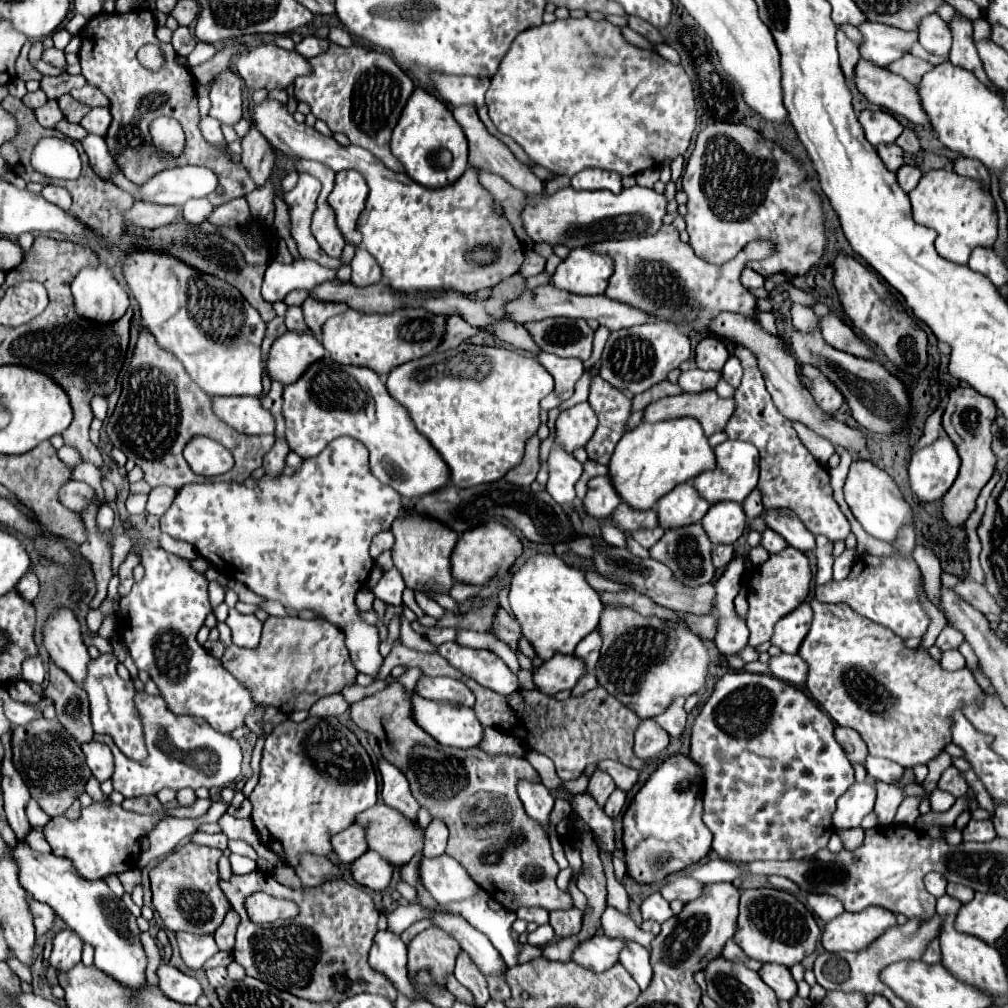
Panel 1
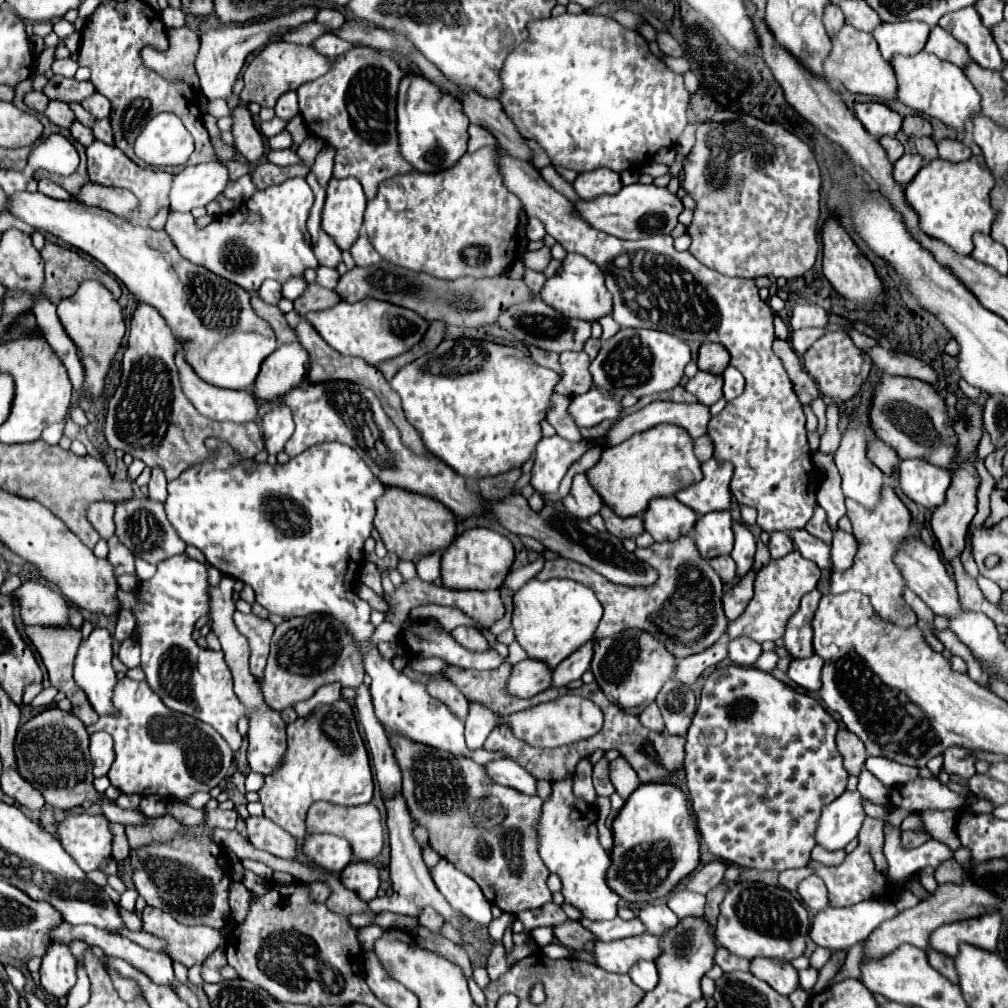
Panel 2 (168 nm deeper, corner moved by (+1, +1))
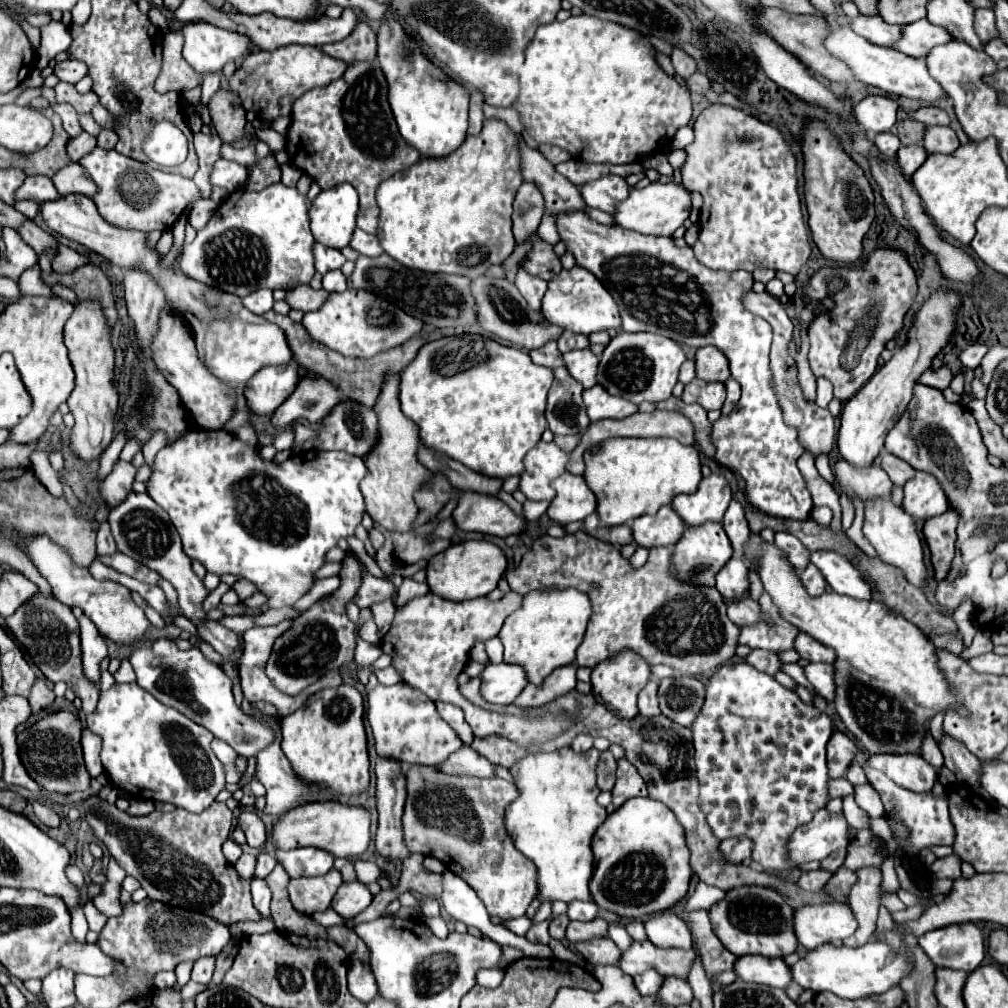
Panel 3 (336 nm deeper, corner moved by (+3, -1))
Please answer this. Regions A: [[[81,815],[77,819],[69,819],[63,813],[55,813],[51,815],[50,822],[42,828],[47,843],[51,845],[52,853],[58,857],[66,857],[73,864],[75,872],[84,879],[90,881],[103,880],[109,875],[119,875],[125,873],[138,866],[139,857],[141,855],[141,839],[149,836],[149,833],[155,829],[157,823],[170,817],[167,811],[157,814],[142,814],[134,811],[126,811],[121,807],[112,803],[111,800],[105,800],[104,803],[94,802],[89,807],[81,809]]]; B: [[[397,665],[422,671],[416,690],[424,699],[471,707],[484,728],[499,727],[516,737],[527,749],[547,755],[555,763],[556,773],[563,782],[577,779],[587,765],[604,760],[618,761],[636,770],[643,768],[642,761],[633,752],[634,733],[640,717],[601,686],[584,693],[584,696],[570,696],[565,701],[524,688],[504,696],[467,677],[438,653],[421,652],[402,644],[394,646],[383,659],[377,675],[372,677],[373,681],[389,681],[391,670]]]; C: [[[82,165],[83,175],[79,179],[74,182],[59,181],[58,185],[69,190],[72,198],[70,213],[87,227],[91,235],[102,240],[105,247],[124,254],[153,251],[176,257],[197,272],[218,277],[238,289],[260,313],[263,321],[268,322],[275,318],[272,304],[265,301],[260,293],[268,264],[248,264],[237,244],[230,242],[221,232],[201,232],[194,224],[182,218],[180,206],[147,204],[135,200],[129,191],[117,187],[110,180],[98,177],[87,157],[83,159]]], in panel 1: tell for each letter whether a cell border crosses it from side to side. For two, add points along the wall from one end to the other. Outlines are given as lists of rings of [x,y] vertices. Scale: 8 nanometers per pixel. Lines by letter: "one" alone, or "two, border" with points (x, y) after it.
A: one
B: two, border (422, 676), (445, 675), (460, 680), (472, 692), (475, 698), (472, 707)
C: two, border (136, 200), (126, 213), (126, 216), (134, 224), (143, 228), (155, 228), (181, 218)

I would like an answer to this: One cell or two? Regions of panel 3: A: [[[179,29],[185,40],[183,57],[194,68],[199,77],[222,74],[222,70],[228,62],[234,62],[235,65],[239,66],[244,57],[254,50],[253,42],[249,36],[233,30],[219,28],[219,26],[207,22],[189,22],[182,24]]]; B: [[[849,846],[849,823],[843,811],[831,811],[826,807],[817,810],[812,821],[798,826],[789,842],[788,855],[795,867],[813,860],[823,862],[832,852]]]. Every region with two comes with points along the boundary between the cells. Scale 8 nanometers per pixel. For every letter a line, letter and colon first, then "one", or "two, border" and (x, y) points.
A: one
B: one

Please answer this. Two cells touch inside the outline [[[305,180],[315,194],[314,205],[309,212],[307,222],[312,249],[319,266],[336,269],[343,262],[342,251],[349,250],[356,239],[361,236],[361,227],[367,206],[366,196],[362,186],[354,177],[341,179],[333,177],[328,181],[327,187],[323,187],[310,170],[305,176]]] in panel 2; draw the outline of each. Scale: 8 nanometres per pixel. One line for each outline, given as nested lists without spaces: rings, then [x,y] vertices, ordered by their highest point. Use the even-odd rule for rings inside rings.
[[[310,170],[305,180],[311,186],[312,192],[315,194],[314,205],[309,212],[307,227],[311,237],[312,249],[318,259],[319,266],[334,268],[343,262],[343,255],[336,242],[332,237],[328,236],[322,227],[320,227],[321,211],[324,207],[326,197],[326,189],[317,182],[314,173]]]
[[[354,177],[328,181],[320,227],[341,251],[349,250],[361,236],[367,199]]]

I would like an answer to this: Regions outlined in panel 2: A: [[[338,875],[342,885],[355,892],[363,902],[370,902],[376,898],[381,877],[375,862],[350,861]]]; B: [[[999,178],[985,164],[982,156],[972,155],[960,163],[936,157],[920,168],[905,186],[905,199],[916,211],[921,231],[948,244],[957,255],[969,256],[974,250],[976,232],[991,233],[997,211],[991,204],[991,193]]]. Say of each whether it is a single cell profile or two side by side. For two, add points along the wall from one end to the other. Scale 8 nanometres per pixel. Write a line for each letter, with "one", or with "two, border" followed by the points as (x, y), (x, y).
A: one
B: one

